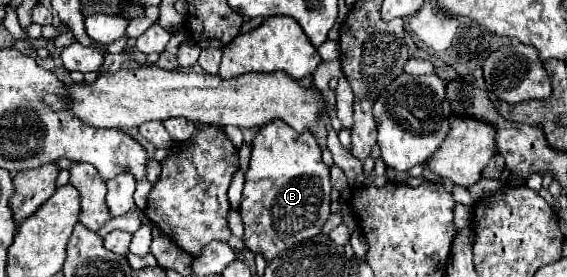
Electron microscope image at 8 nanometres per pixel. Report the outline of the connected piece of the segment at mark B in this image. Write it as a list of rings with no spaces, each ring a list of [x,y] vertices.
[[[273,121],[259,129],[257,137],[253,139],[253,153],[251,163],[245,173],[245,189],[241,199],[241,219],[245,225],[243,243],[247,249],[255,253],[263,253],[267,261],[275,259],[285,247],[291,247],[301,241],[309,241],[321,233],[323,223],[329,219],[329,167],[321,161],[321,149],[313,137],[313,133],[297,133],[285,121]]]

